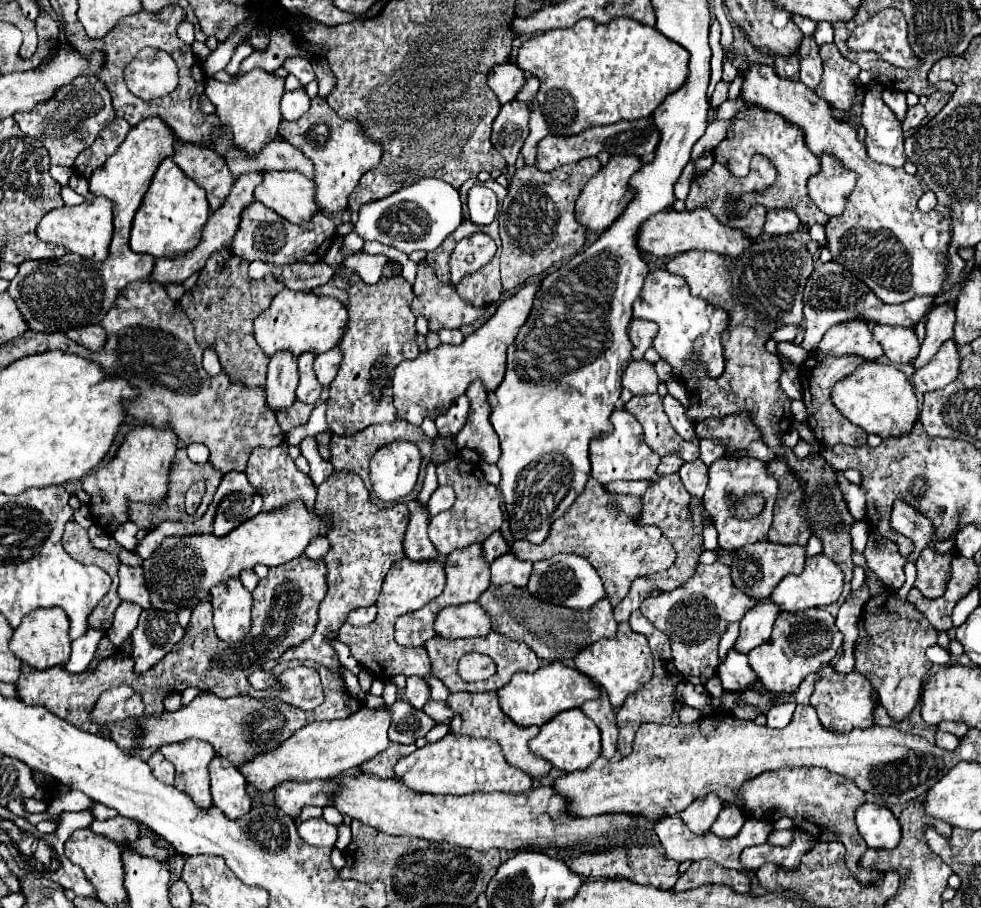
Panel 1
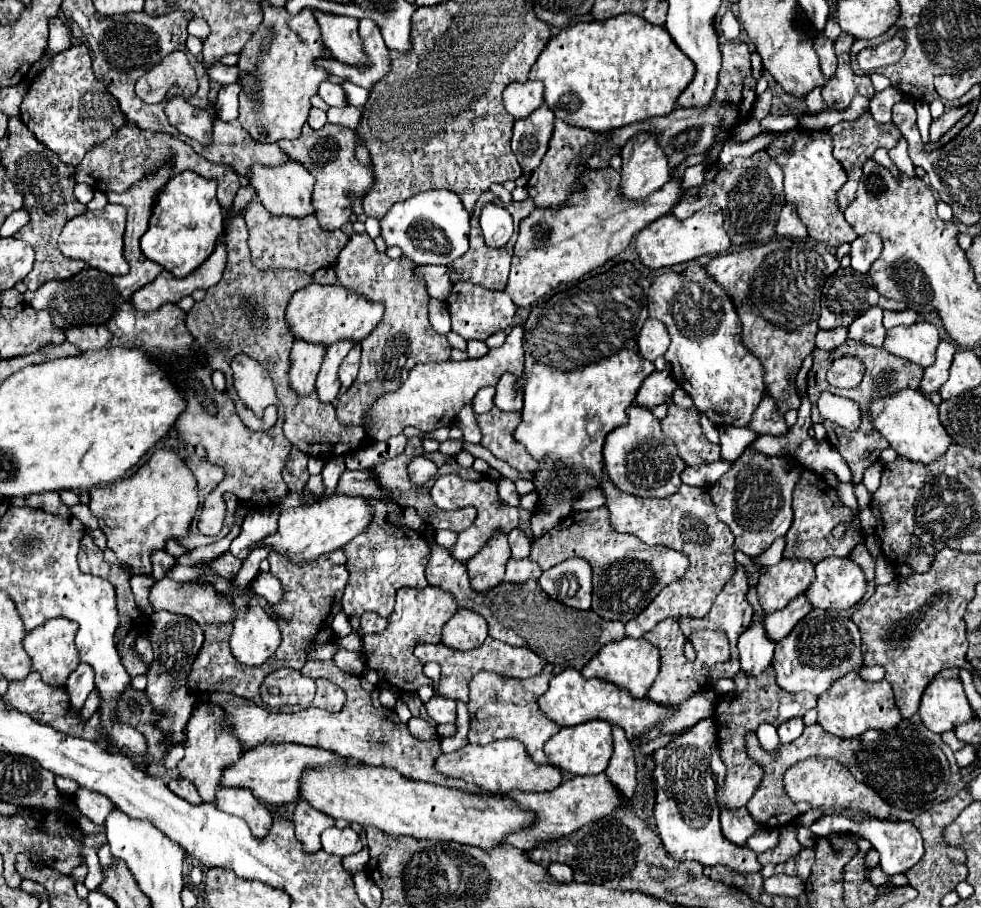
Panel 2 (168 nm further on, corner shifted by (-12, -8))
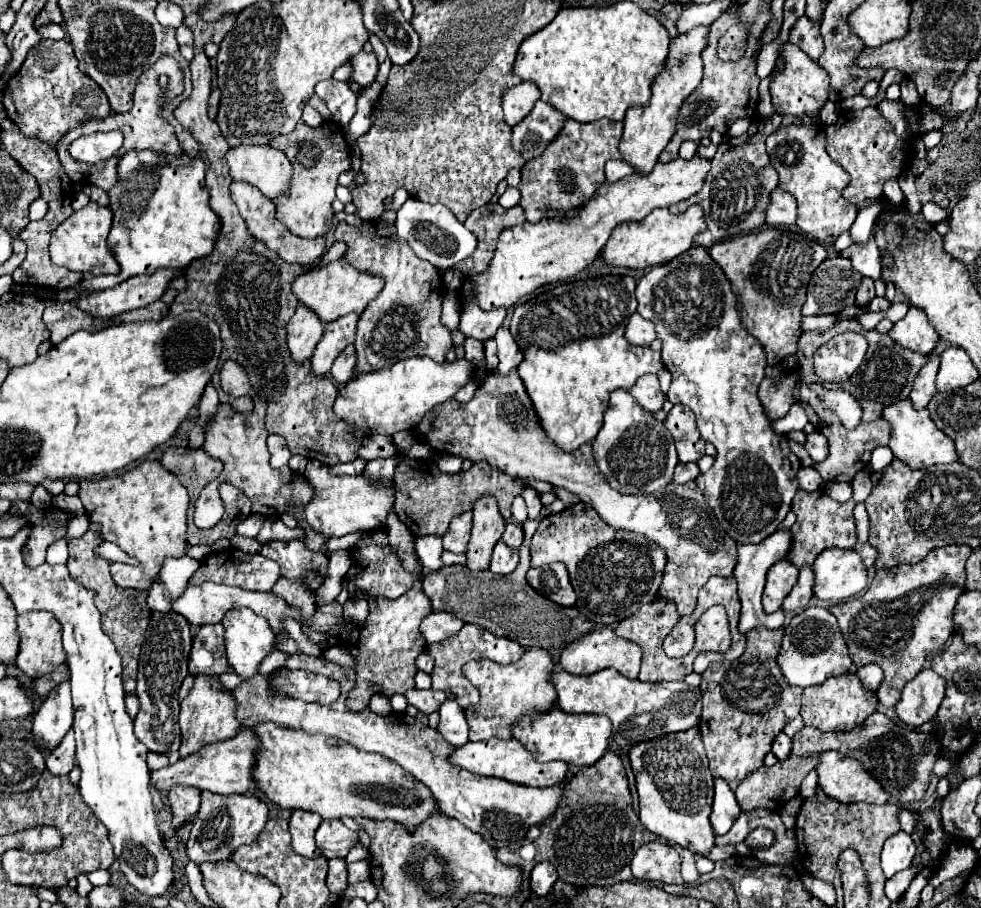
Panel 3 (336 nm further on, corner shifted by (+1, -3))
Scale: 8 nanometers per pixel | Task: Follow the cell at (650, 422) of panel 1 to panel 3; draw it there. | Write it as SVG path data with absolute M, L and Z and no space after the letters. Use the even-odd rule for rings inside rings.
M676 404L666 414L664 426L672 432L680 462L698 462L704 454L704 440L694 424L692 410L684 408L682 404Z

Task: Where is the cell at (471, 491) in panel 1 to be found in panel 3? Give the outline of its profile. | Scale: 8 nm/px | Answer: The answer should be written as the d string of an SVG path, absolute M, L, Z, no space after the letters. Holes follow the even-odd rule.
M464 512L456 516L450 522L448 532L444 534L444 550L450 550L454 554L466 552L466 544L470 540L470 528L472 528L472 512Z

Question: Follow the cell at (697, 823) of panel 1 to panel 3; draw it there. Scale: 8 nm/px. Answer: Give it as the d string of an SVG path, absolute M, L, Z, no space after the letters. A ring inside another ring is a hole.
M760 628L746 640L746 650L740 658L712 664L702 674L702 718L698 728L710 760L710 772L724 778L732 790L764 764L762 760L772 748L772 736L800 714L802 688L786 684L776 668L780 640L782 630L768 632Z

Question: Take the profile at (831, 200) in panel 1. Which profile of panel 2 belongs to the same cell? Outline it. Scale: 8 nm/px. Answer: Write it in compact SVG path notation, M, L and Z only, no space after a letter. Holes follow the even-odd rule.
M869 113L861 115L857 121L843 121L843 123L837 123L829 129L829 135L833 139L833 155L837 157L837 161L843 165L843 169L847 171L847 183L841 187L839 191L839 209L845 211L845 207L855 199L855 193L857 193L857 183L861 179L861 173L863 173L863 163L867 159L873 157L875 149L879 147L885 147L887 151L893 149L893 145L897 145L897 141L901 139L901 131L893 125L893 123L877 123Z

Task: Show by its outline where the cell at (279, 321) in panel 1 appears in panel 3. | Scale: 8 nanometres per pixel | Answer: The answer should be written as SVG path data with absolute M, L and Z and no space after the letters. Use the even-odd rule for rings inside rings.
M336 260L324 268L310 268L308 274L296 278L292 282L292 294L300 304L310 308L324 324L338 320L350 312L364 312L364 308L380 294L380 288L384 286L384 280L376 276L364 276L362 272L356 272L348 262Z

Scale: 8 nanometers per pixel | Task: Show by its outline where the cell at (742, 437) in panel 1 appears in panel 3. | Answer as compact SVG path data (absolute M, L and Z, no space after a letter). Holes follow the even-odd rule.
M788 372L778 386L772 380L764 378L758 388L758 398L764 408L764 414L770 420L778 420L786 416L790 406L798 400L798 388L800 388L798 372L792 372L792 374Z

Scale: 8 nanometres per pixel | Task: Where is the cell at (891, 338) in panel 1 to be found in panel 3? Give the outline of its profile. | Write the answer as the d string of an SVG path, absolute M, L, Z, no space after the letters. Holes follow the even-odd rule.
M910 306L908 314L902 320L894 322L888 336L900 346L920 354L930 354L938 342L936 330L928 324L926 314L916 306Z

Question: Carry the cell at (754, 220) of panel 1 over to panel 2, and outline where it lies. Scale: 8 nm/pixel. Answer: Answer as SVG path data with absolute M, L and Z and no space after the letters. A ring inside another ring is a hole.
M757 151L747 159L735 157L729 165L713 163L705 171L705 181L699 187L691 187L683 193L683 199L675 207L675 217L687 219L701 207L711 203L723 211L725 229L733 245L767 243L775 235L775 223L779 211L785 205L781 167L765 151Z

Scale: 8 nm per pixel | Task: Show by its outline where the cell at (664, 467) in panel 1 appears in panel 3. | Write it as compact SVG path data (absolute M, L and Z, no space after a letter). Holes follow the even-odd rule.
M678 464L674 470L674 482L676 484L686 484L690 480L696 480L700 476L700 468L698 464Z

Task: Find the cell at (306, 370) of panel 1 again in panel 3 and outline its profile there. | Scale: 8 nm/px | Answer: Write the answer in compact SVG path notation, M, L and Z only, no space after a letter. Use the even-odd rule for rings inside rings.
M352 314L352 316L342 316L340 320L334 320L332 324L326 324L324 336L310 358L312 372L316 376L326 376L332 368L332 362L340 354L340 350L344 350L348 344L354 342L356 322L358 322L358 316Z

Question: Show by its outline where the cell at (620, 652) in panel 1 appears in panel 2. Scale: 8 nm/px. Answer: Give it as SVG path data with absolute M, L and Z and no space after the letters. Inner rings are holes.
M623 637L621 641L611 641L603 649L599 649L591 661L581 671L587 679L589 677L601 677L605 681L611 681L619 687L625 687L633 697L645 697L649 687L653 685L657 673L659 673L659 651L655 645L651 645L647 639L631 639Z

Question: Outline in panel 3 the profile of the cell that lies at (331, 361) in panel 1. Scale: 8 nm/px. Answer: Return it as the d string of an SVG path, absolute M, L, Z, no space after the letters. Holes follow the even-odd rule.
M346 346L340 352L340 356L334 360L332 370L330 370L330 376L334 378L334 382L338 386L344 386L352 378L354 364L356 364L356 350L354 350L354 346Z

